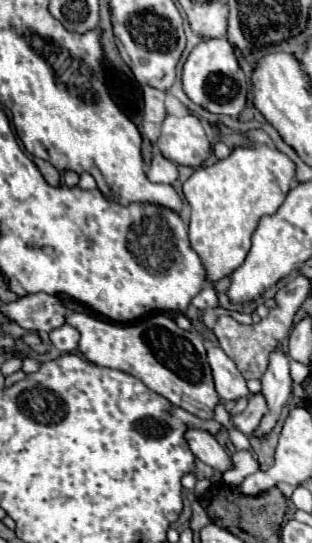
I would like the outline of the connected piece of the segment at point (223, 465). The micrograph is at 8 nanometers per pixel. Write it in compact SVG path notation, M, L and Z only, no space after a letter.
M191 429L185 433L185 439L189 441L189 447L193 451L195 457L199 457L203 463L207 463L209 467L213 467L219 473L225 473L227 469L233 467L231 463L231 455L217 443L217 439L213 435L209 435L207 431L199 431L199 429Z

